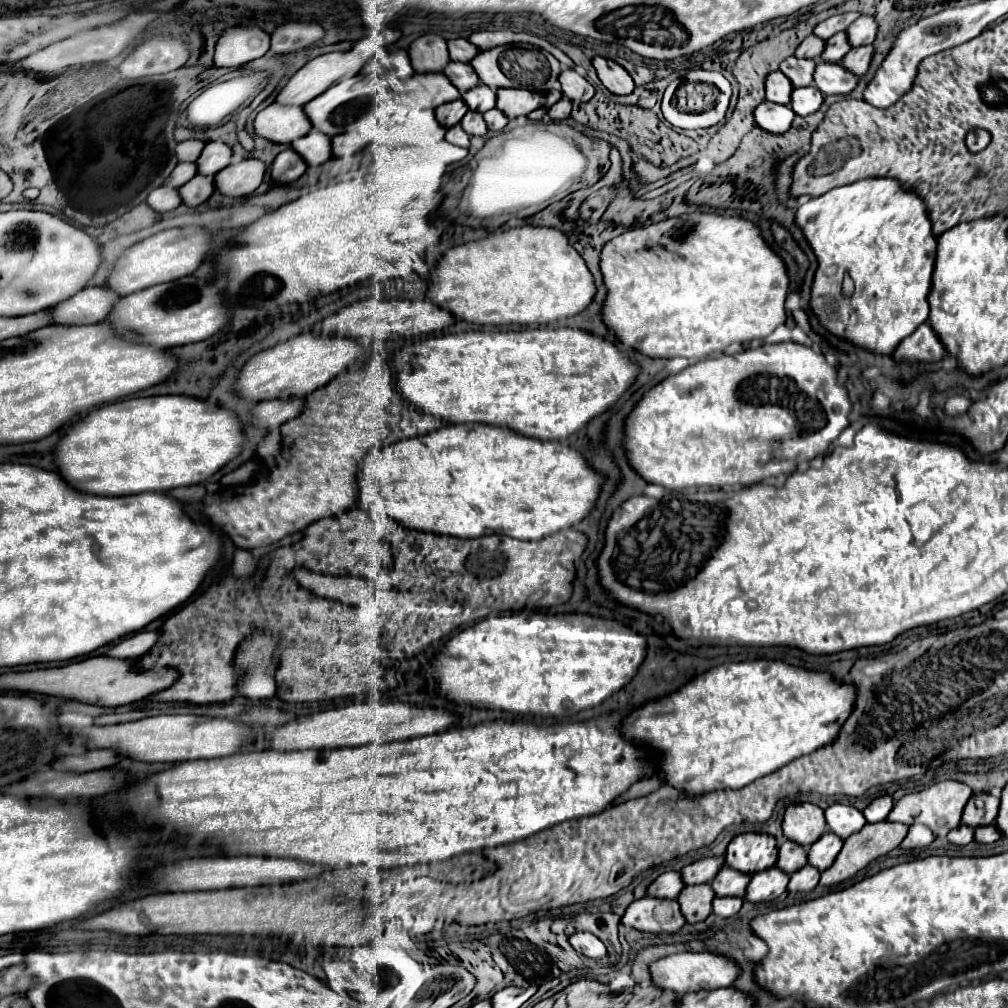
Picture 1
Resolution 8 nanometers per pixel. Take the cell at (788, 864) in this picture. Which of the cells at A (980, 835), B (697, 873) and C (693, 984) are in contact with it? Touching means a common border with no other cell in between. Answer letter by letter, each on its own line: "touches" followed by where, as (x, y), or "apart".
A: apart
B: apart
C: apart

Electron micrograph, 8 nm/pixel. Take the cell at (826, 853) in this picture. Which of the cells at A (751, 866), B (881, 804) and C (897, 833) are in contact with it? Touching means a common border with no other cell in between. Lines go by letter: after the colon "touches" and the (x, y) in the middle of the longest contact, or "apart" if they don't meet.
A: apart
B: apart
C: touches (835, 857)

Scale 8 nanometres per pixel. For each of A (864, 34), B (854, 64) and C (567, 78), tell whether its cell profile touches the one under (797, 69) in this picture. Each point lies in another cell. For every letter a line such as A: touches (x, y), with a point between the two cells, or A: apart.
A: apart
B: apart
C: apart

